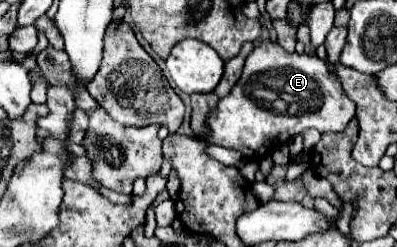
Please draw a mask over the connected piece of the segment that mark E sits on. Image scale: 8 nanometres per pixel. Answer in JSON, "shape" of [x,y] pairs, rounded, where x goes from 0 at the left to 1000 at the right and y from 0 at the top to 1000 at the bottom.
{"shape":[[[673,162],[627,219],[627,235],[617,243],[612,308],[587,348],[582,381],[552,405],[547,445],[526,462],[521,502],[531,518],[531,551],[521,551],[516,567],[526,583],[587,599],[627,648],[662,640],[668,623],[678,623],[678,607],[693,607],[703,583],[728,575],[763,526],[793,518],[804,534],[859,534],[879,502],[879,486],[894,478],[894,437],[899,429],[869,389],[849,308],[824,275],[819,251],[793,227],[793,211],[718,219],[703,178]]]}

